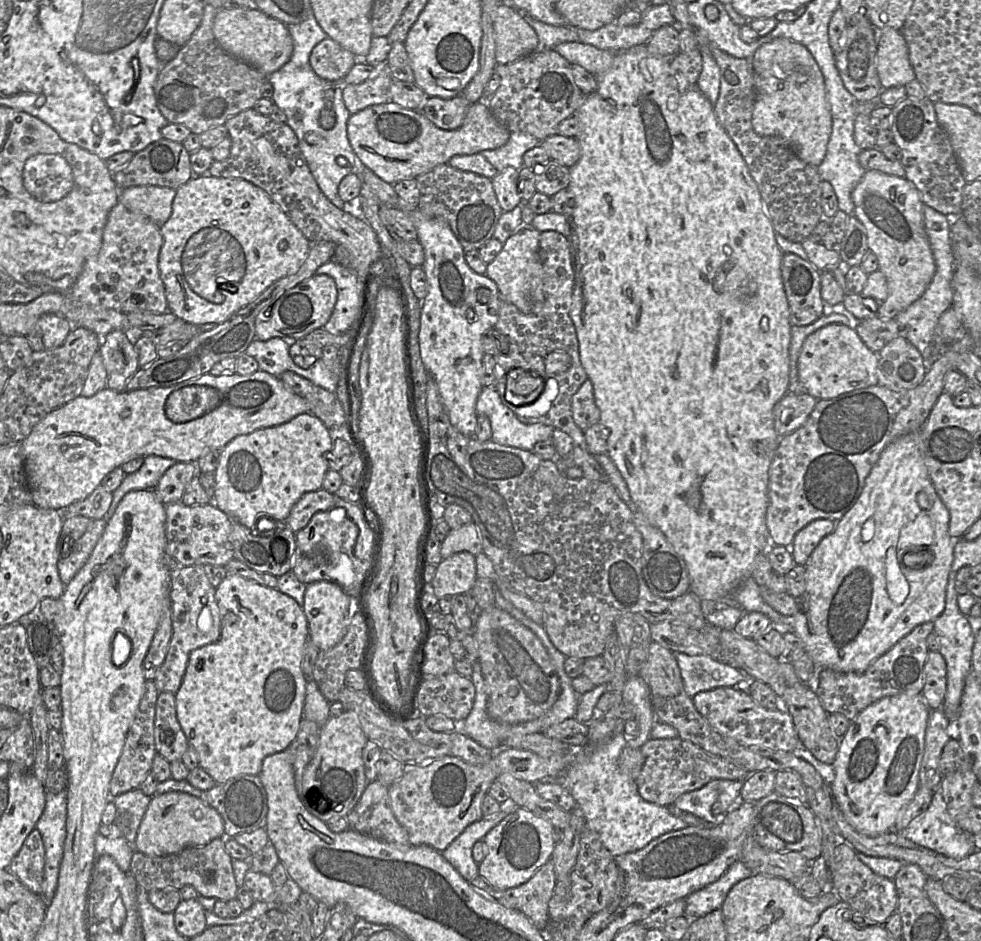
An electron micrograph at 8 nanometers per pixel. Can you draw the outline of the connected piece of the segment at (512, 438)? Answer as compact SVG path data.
M483 387L476 403L478 415L488 417L491 440L497 444L532 451L534 445L550 441L554 428L542 423L524 424L503 402L496 388Z

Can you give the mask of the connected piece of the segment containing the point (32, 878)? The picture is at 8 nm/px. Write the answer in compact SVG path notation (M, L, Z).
M35 828L12 859L9 870L31 892L42 895L44 867L45 848L42 836Z

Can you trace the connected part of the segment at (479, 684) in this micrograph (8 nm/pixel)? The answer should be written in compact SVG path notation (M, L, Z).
M477 659L471 664L474 671L471 680L475 687L475 699L469 715L463 722L459 722L455 731L469 736L495 753L500 749L509 748L505 746L507 738L547 726L547 720L543 719L519 724L502 723L491 719L487 713L486 683L480 662Z

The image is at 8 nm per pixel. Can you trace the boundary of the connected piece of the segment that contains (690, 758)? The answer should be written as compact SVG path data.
M679 737L664 739L649 739L640 750L644 756L644 764L640 774L635 779L640 796L659 806L673 804L686 792L702 788L714 779L744 781L750 773L731 761L704 751L699 746Z

